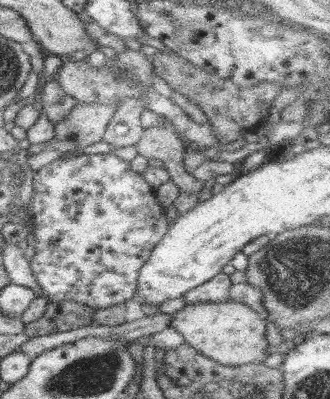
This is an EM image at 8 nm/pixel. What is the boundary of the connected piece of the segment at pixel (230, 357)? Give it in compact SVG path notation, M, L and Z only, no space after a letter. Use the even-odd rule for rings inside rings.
M233 301L187 304L172 316L170 327L180 332L185 342L198 349L198 352L220 364L226 366L252 364L269 355L270 343L266 339L265 317L246 304Z

